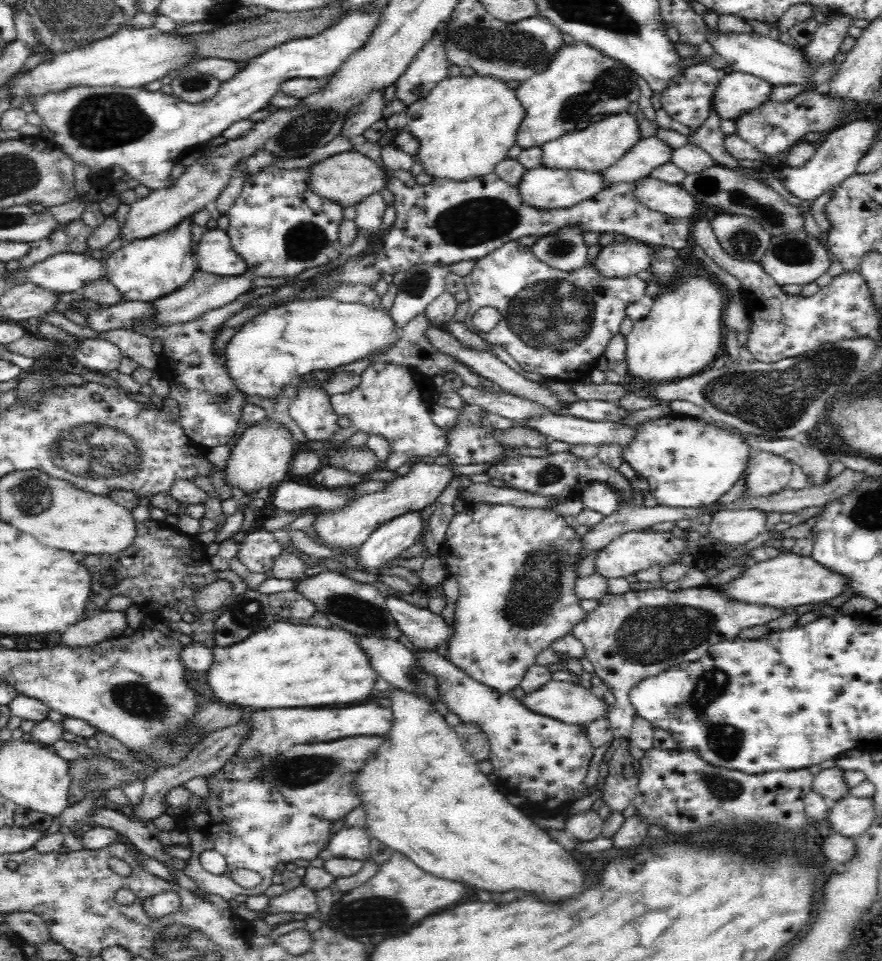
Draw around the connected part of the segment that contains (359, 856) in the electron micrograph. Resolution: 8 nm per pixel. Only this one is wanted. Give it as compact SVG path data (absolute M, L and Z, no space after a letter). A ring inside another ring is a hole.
M344 827L331 836L327 850L332 857L367 861L370 856L370 841L362 827Z

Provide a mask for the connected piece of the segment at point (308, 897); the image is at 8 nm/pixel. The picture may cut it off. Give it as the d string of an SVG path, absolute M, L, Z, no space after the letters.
M301 884L292 890L284 890L279 896L270 897L267 914L296 912L296 914L308 915L316 912L317 908L316 891Z

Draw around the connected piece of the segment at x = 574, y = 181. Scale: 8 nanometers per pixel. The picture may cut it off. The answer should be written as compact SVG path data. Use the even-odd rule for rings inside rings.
M542 165L524 171L520 182L517 184L524 198L524 205L531 205L534 206L534 209L548 211L573 208L584 200L590 200L598 191L604 190L607 186L608 184L605 183L601 172L546 168Z

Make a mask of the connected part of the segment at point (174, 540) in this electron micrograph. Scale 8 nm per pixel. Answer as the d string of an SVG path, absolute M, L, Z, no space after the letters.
M165 520L135 521L135 529L136 536L131 546L112 553L112 556L108 554L78 556L80 564L84 564L88 572L92 572L92 596L88 596L88 604L94 604L96 608L105 608L112 592L100 586L101 576L98 574L100 570L114 568L120 578L118 596L130 596L132 602L139 606L148 617L155 621L161 620L169 630L179 631L179 636L184 640L202 642L204 646L213 648L215 646L214 622L220 616L220 612L227 609L227 603L216 608L214 612L200 612L193 603L193 594L211 582L228 580L233 588L233 594L227 599L230 601L238 598L247 589L246 582L230 569L213 569L210 565L210 556L206 554L206 544L179 529L172 529Z

